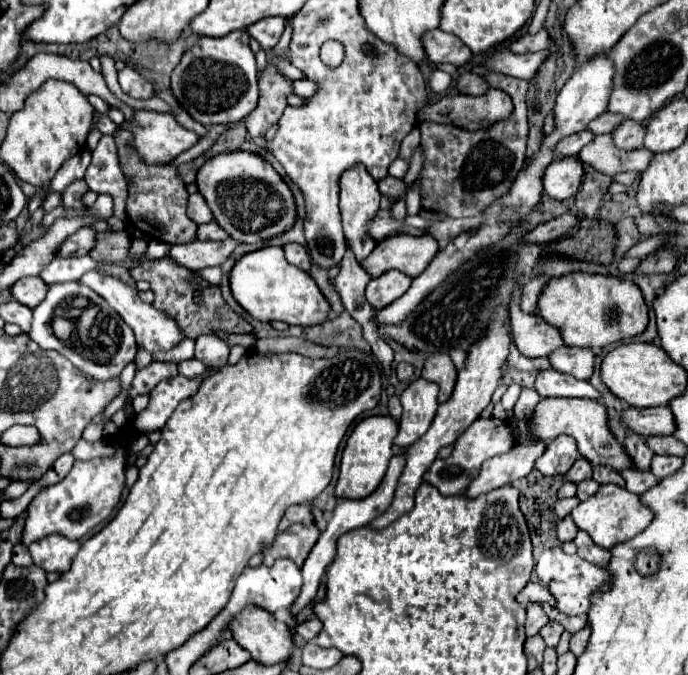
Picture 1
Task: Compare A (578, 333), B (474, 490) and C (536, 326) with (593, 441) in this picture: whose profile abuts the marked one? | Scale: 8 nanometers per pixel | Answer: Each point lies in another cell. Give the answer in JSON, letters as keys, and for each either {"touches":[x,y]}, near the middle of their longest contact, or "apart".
{"A":"apart","B":{"touches":[539,438]},"C":"apart"}

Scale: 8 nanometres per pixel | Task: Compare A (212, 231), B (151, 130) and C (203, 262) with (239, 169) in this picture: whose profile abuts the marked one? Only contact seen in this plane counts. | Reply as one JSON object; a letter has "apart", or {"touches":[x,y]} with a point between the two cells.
{"A":{"touches":[222,227]},"B":"apart","C":{"touches":[235,238]}}

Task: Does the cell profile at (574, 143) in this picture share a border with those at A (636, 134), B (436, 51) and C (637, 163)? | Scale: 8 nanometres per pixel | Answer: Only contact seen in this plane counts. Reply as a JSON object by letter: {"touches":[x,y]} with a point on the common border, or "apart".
{"A":"apart","B":"apart","C":{"touches":[585,145]}}

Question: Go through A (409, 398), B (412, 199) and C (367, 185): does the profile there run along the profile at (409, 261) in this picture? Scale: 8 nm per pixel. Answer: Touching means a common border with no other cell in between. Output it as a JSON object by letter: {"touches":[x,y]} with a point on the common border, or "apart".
{"A":"apart","B":"apart","C":{"touches":[369,252]}}

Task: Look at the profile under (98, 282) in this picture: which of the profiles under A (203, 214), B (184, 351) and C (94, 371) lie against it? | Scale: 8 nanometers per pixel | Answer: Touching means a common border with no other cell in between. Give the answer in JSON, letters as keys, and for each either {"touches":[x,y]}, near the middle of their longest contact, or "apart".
{"A":"apart","B":{"touches":[170,349]},"C":{"touches":[110,308]}}

